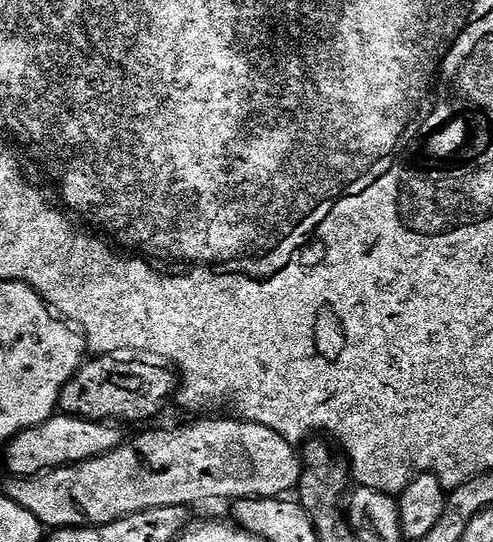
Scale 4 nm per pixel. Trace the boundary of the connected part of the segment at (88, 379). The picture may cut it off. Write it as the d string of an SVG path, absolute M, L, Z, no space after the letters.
M98 355L90 360L79 367L60 395L58 404L67 417L103 423L150 421L165 411L166 404L172 401L180 384L173 368L163 367L161 364L149 365L146 362L149 360L146 359L122 361L126 359L119 359L114 355Z

